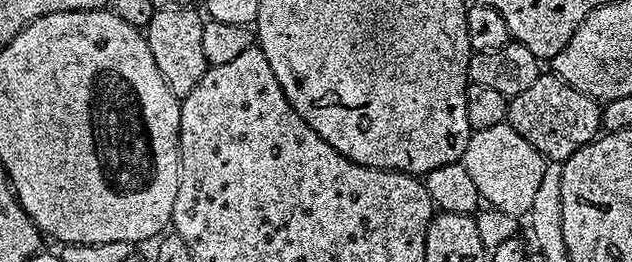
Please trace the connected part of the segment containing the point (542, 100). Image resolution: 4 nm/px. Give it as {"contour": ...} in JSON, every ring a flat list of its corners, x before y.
{"contour":[[542,73,523,93,512,96,509,101,508,125,523,137,531,141,535,149,546,160,564,161,576,151,583,151,594,139,602,134,602,104,592,99,587,93,579,93,567,81,552,73]]}

